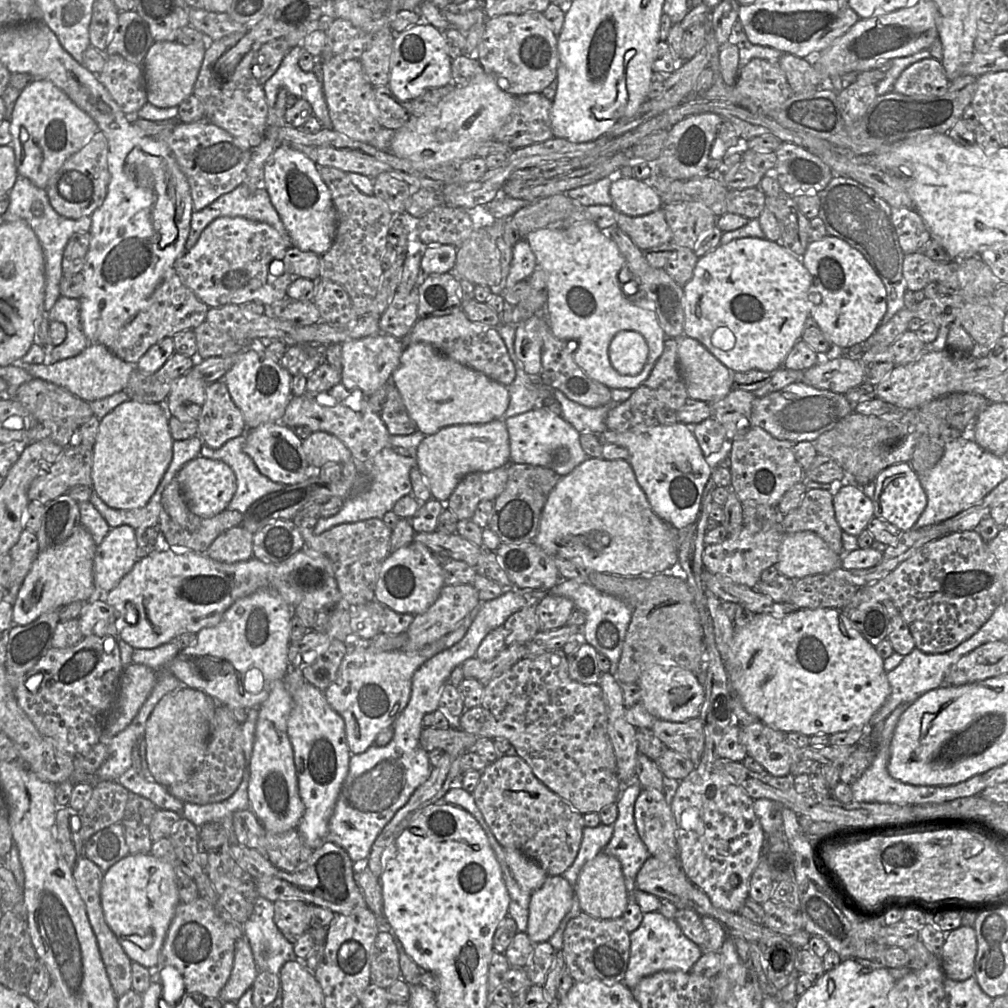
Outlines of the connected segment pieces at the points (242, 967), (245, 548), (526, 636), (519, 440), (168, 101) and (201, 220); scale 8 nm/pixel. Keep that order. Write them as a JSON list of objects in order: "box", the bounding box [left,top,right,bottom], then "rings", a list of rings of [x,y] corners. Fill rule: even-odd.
[{"box":[218,934,258,1002],"rings":[[[243,934],[236,941],[232,971],[218,998],[222,1002],[236,1002],[253,986],[258,973],[249,941]]]},{"box":[205,527,253,564],"rings":[[[232,527],[221,533],[205,551],[209,558],[232,564],[252,558],[253,534],[242,527]]]},{"box":[504,603,539,646],"rings":[[[538,603],[529,605],[512,614],[504,623],[507,631],[506,646],[513,644],[526,644],[539,631],[537,617]]]},{"box":[504,408,590,476],"rings":[[[548,408],[532,409],[504,420],[509,434],[510,462],[551,468],[565,476],[590,458],[581,446],[581,433]],[[558,448],[566,448],[569,452],[569,459],[565,463],[554,462],[554,450]]]},{"box":[142,37,208,108],"rings":[[[205,37],[198,43],[183,45],[177,41],[154,42],[142,63],[147,103],[160,108],[177,107],[193,93],[208,41]]]},{"box":[185,183,292,251],"rings":[[[241,183],[232,191],[221,195],[211,204],[199,211],[194,211],[191,216],[190,231],[185,244],[186,251],[190,250],[199,239],[202,231],[209,225],[213,220],[218,217],[243,217],[248,220],[266,223],[272,226],[281,238],[285,241],[288,248],[292,246],[290,236],[284,227],[277,211],[270,202],[267,191],[263,188],[251,189],[246,183]]]}]

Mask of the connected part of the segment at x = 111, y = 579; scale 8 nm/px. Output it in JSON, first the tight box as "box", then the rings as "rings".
{"box":[93,525,137,594],"rings":[[[121,525],[109,530],[97,546],[93,560],[93,580],[100,594],[111,591],[137,562],[135,531]]]}

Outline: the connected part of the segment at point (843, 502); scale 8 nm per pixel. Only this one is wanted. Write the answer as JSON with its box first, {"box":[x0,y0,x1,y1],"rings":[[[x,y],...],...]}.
{"box":[833,483,874,537],"rings":[[[842,483],[835,487],[833,507],[842,531],[855,537],[874,517],[872,500],[855,484]]]}

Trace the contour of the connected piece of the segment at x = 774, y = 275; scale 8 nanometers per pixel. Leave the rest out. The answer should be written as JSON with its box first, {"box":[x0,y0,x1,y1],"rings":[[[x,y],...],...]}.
{"box":[683,238,812,372],"rings":[[[766,238],[734,239],[700,257],[692,278],[683,286],[683,334],[698,340],[723,365],[734,372],[774,372],[783,366],[788,353],[801,339],[805,321],[810,316],[811,284],[812,277],[801,259],[779,243]]]}

